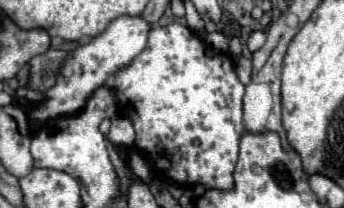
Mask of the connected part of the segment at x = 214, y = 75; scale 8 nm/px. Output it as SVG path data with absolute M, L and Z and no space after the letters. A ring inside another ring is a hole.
M171 23L171 25L155 25L151 27L149 31L149 41L147 41L147 47L133 59L131 65L127 65L123 71L119 71L119 75L113 77L113 91L115 91L115 97L117 97L117 109L119 109L119 115L131 119L133 127L135 127L135 147L139 151L145 151L145 157L147 159L153 159L149 161L149 165L159 173L159 175L165 175L165 179L169 179L171 183L179 185L179 187L191 187L191 185L203 185L205 189L233 189L233 169L235 169L235 163L237 163L237 155L239 155L239 139L243 135L243 111L241 111L241 101L243 101L243 95L245 95L245 85L239 81L237 73L235 73L235 63L229 55L225 53L215 53L195 31L191 31L189 27L185 25L179 25L179 23Z

